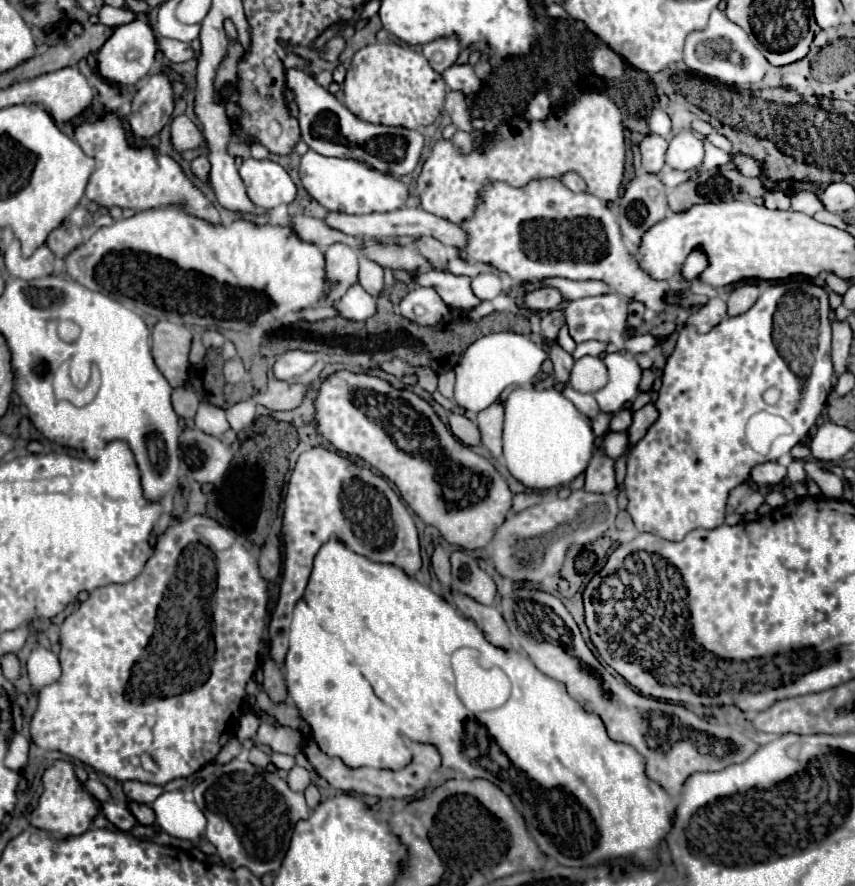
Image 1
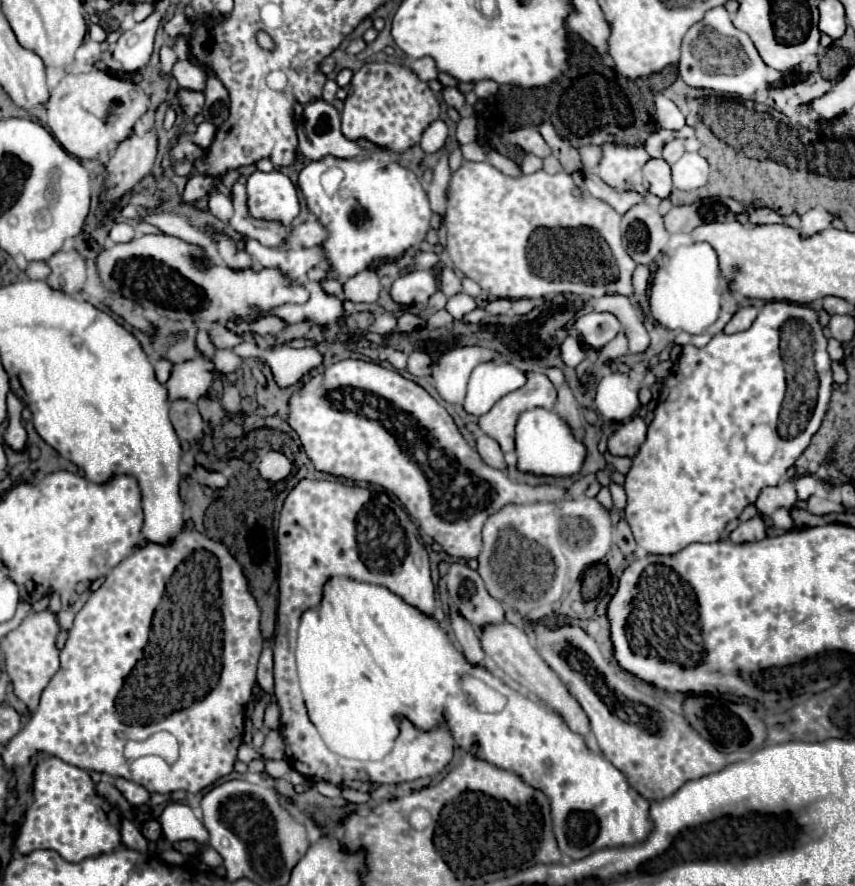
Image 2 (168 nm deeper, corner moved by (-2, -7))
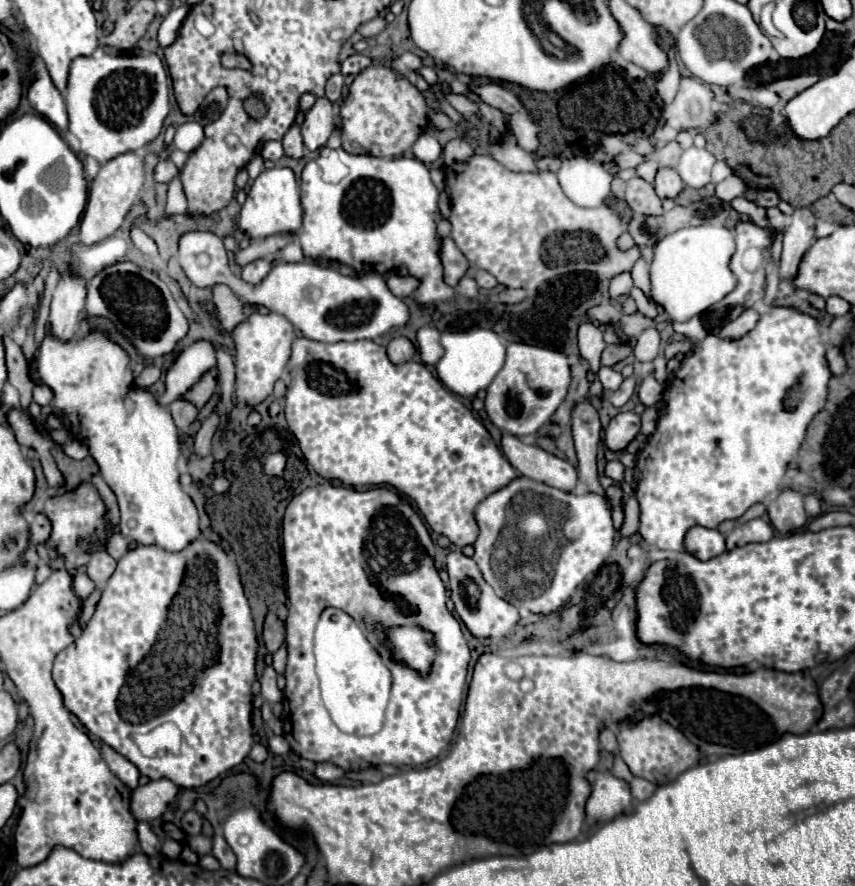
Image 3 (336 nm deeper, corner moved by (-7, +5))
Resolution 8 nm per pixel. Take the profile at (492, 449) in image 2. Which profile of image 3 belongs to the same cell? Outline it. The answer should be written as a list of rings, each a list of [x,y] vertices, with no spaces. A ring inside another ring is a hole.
[[[511,434],[501,436],[501,450],[511,466],[527,478],[545,482],[561,490],[573,490],[577,482],[577,470],[563,458],[549,454],[537,446],[523,444]]]

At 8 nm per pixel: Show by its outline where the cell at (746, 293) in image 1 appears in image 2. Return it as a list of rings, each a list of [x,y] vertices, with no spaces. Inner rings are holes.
[[[742,306],[742,308],[734,314],[734,318],[726,324],[724,332],[726,332],[726,334],[744,332],[744,330],[750,328],[750,324],[756,320],[756,314],[758,314],[758,310],[756,310],[754,306]]]

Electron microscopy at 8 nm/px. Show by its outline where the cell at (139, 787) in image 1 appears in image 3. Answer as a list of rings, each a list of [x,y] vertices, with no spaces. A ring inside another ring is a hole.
[[[101,746],[101,754],[103,754],[107,766],[111,768],[111,772],[113,772],[123,784],[127,784],[131,790],[139,786],[139,776],[141,776],[141,774],[139,774],[139,770],[137,770],[127,758],[123,758],[121,754],[117,754],[117,752],[115,752],[113,748],[109,748],[109,746]]]

